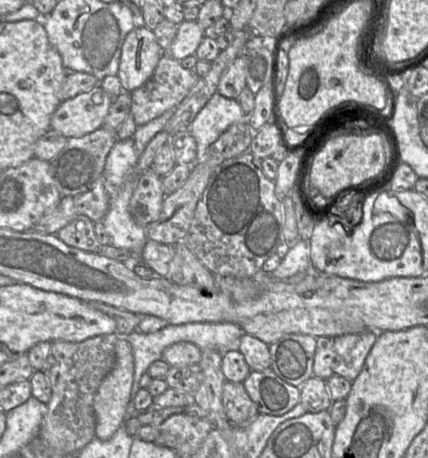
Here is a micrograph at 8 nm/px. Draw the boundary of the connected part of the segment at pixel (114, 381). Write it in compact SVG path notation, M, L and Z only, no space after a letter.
M125 336L116 342L113 369L100 384L94 396L95 433L102 441L112 438L124 422L134 377L134 355Z

